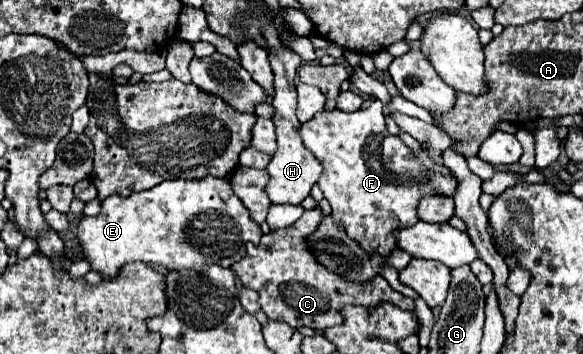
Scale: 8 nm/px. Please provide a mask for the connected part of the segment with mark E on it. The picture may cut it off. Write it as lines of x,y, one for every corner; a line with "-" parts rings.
196,178
196,180
166,180
150,190
132,194
132,196
110,196
102,202
102,212
96,218
84,216
78,226
78,240
84,252
84,258
90,262
92,270
100,272
102,278
116,278
118,270
126,262
146,262
158,270
180,270
194,268
204,270
210,264
230,268
238,258
246,256
246,244
252,242
258,246
262,238
260,226
250,218
248,208
232,192
228,178

